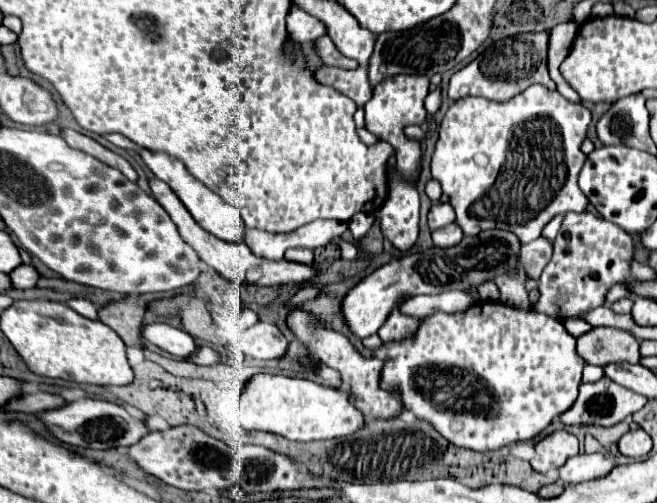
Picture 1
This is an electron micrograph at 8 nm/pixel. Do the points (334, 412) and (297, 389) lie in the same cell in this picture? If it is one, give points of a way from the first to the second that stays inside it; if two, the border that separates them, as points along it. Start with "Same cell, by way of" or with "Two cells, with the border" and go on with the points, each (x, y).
Same cell, by way of (330, 403)

